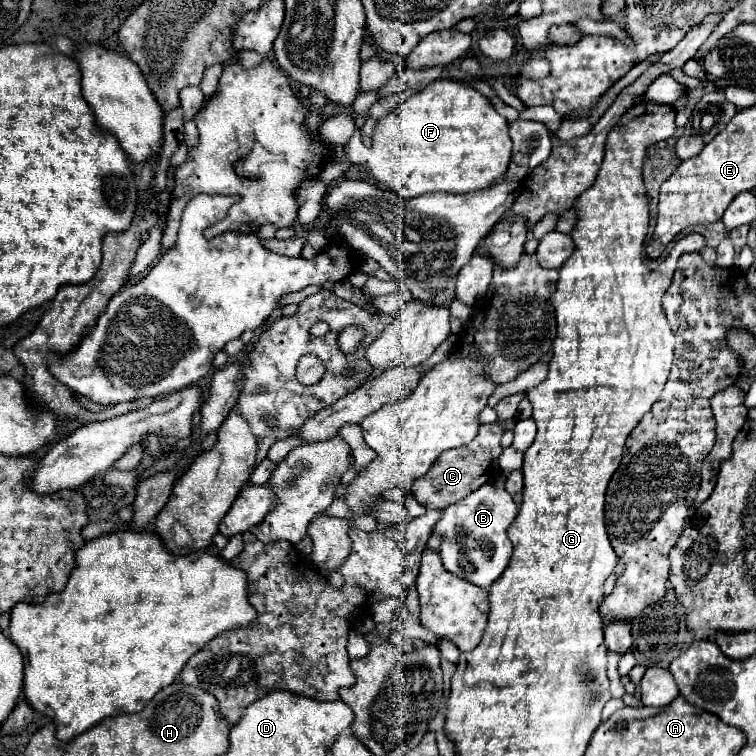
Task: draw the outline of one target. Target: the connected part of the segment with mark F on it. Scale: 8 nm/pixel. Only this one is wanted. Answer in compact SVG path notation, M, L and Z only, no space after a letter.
M434 81L378 121L372 147L350 147L348 141L344 161L328 163L320 177L328 185L342 177L350 165L360 163L404 199L420 197L422 191L464 193L484 189L502 179L508 169L512 155L508 127L510 121L498 115L476 89L456 81Z

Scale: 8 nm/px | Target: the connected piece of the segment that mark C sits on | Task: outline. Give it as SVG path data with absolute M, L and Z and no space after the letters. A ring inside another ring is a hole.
M498 423L480 425L478 435L466 447L444 451L432 463L432 469L424 477L414 481L414 485L412 485L414 499L420 505L424 505L426 509L440 509L442 511L448 505L452 505L452 503L460 501L462 497L466 497L468 493L476 491L484 483L494 481L498 477L498 457L502 453L502 447L500 447L502 431L504 431L502 425L498 425Z

